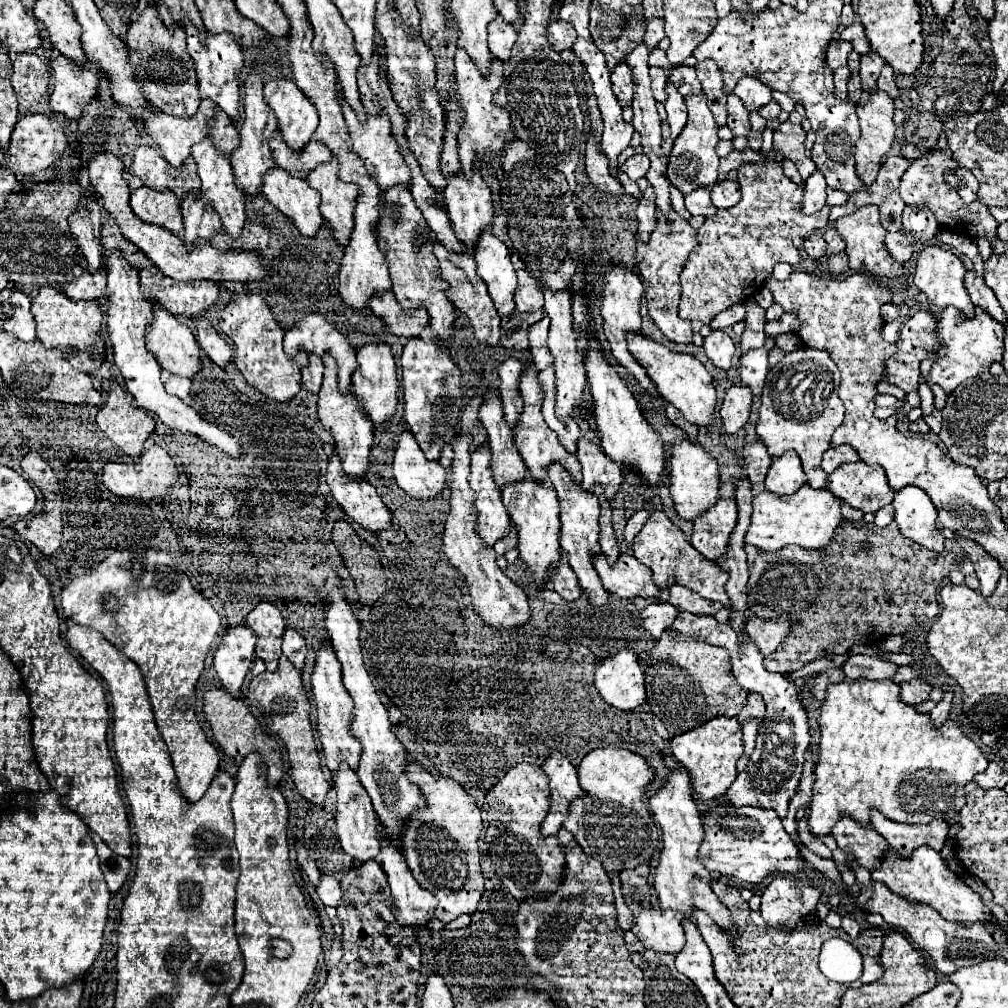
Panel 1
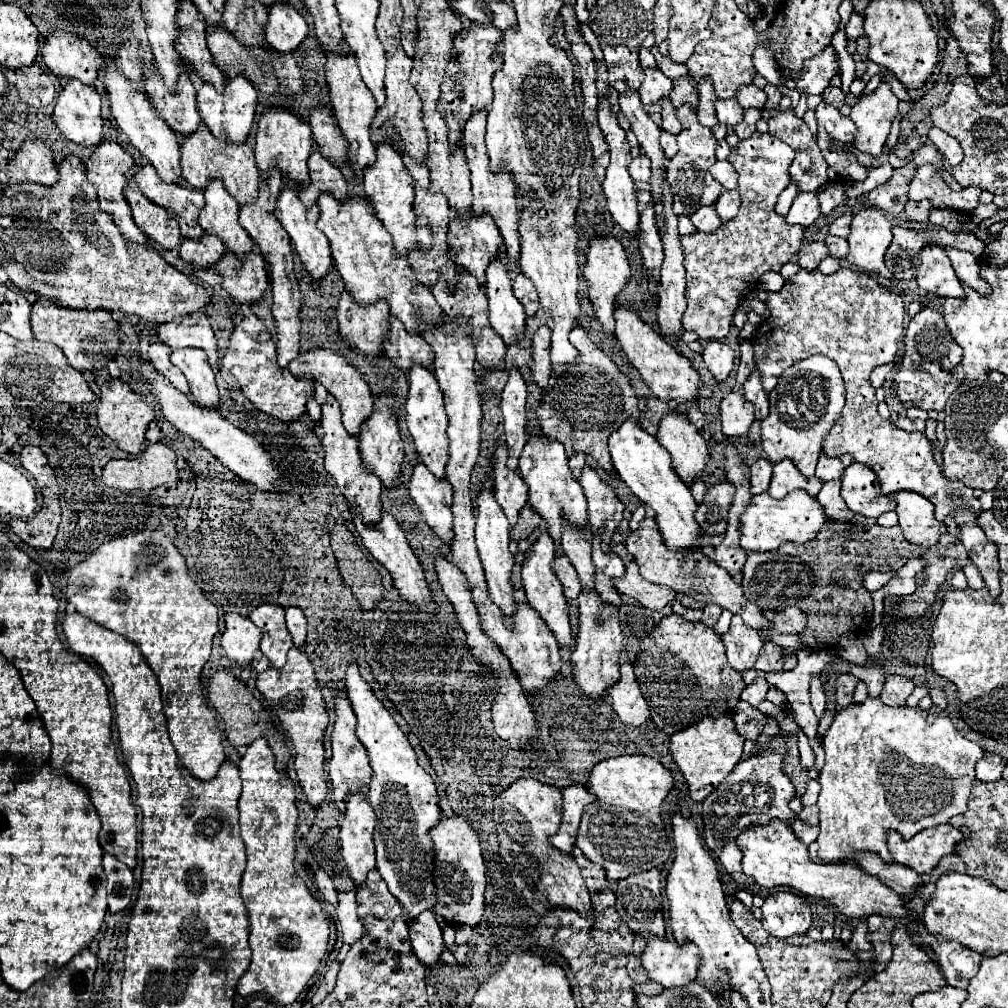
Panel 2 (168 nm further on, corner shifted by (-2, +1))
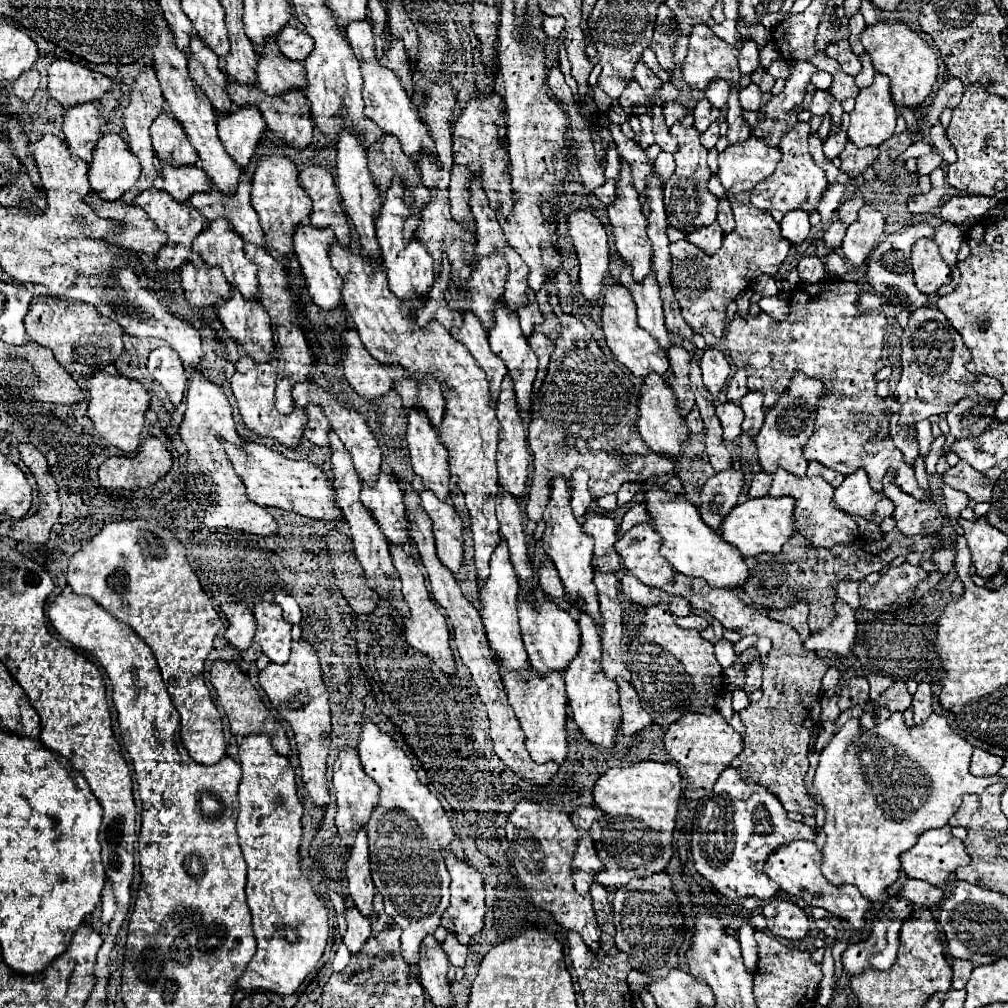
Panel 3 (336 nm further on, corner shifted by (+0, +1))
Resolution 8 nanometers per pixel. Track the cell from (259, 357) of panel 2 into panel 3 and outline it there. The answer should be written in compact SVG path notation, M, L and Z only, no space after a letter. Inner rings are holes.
M243 356L237 362L237 370L231 378L231 388L233 388L233 394L237 398L241 420L249 430L257 432L259 436L275 438L279 444L283 444L287 448L295 448L303 436L303 430L307 424L307 414L301 408L295 408L293 414L289 414L289 416L277 414L277 410L273 406L273 402L275 402L275 378L277 378L277 372L275 372L275 366L271 366L271 362L253 364L249 356Z

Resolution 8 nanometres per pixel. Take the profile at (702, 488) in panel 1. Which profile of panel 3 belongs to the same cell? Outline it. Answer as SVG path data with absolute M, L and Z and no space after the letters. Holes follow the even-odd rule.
M649 372L643 378L641 394L639 394L639 420L637 420L637 432L641 440L653 450L653 452L665 452L671 458L681 456L685 440L689 438L689 428L681 414L677 414L677 402L673 398L673 390L663 382L663 378L655 372Z

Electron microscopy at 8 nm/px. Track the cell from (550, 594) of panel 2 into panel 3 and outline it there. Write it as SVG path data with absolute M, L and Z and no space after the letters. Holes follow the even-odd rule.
M537 588L533 592L537 606L529 604L523 596L523 592L519 592L519 620L521 620L521 634L523 634L523 642L525 642L525 650L529 654L529 662L531 668L539 674L539 676L547 676L551 672L563 672L567 670L569 662L577 656L579 646L581 646L581 632L577 622L559 606L555 606L555 602L547 600L547 596L541 592L541 588Z

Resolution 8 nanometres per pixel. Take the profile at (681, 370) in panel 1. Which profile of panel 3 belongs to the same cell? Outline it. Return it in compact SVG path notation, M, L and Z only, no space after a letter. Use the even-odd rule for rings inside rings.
M613 284L603 292L601 302L603 302L603 306L601 306L601 328L605 332L605 344L611 348L613 356L639 378L645 378L647 372L657 372L659 376L669 378L669 360L667 360L665 352L661 352L657 342L653 342L651 334L647 334L637 324L635 302L631 298L631 292L621 284Z

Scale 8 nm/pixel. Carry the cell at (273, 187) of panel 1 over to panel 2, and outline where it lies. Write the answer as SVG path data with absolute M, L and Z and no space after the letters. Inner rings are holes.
M285 186L279 192L277 200L275 200L275 216L283 224L283 228L287 230L287 234L291 236L293 246L295 246L301 262L305 264L307 272L315 280L323 278L329 272L329 268L331 268L331 248L329 248L329 242L327 242L327 236L315 226L315 222L319 218L319 206L315 204L311 208L305 208L303 202L299 200L299 196L297 196L297 190L293 190L291 186Z

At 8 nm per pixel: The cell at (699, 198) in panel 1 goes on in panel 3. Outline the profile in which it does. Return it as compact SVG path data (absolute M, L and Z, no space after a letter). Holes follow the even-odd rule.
M713 222L713 224L703 226L701 230L689 234L687 240L691 244L695 244L699 250L703 250L705 254L715 254L721 248L723 232L721 232L721 226L717 226L717 222Z

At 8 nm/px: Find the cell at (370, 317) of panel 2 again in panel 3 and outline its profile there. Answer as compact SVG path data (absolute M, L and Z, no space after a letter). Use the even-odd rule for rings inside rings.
M345 330L341 340L345 380L361 398L377 400L381 394L387 394L397 380L409 376L401 366L381 366L373 360L365 346L361 346L361 338L355 330Z

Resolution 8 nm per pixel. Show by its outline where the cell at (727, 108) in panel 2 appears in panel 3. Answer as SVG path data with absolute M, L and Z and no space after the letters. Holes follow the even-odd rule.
M713 80L713 82L705 88L705 98L707 98L713 106L723 108L723 106L727 104L729 90L731 90L731 86L729 86L725 80Z

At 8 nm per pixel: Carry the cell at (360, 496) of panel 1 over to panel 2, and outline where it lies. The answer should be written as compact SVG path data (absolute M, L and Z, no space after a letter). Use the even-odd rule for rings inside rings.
M383 510L381 512L381 520L377 524L365 524L359 514L353 514L353 524L361 532L361 538L365 538L367 550L377 558L379 564L383 564L391 572L393 582L399 588L401 598L421 606L429 614L435 614L435 602L433 602L433 598L429 594L429 588L427 588L427 582L425 582L425 576L423 576L423 570L421 570L421 564L417 562L415 554L411 552L411 548L407 544L407 538L405 538L405 532L397 524L397 520L389 512Z

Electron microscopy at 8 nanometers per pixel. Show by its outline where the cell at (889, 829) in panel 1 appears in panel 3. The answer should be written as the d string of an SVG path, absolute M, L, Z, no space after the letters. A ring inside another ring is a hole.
M945 824L941 828L935 828L935 830L927 830L925 834L921 834L919 842L911 850L901 854L901 866L903 866L903 870L907 872L909 878L925 880L925 882L929 882L933 886L939 886L939 888L945 888L947 882L949 882L949 876L955 874L955 870L959 866L965 866L969 862L971 862L971 858L965 852L965 844L951 834L949 824Z

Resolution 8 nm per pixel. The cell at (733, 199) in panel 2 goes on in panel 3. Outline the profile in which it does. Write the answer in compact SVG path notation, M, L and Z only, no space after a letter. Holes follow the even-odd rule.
M719 200L719 208L717 208L717 222L719 226L723 228L725 234L729 234L733 228L735 228L735 218L733 218L733 212L731 212L731 206L729 206L729 200Z

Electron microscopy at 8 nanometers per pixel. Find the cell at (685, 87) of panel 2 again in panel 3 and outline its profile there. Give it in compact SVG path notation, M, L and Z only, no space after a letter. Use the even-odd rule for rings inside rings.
M667 102L663 106L663 114L665 114L667 126L673 126L675 122L681 122L683 126L693 126L693 114L675 102Z

